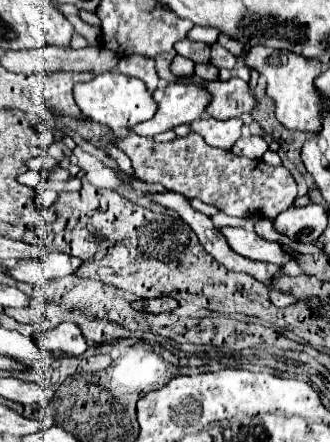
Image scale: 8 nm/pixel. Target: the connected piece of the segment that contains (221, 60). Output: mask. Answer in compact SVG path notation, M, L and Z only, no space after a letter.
M213 44L211 46L211 62L217 66L217 68L227 68L231 70L235 64L237 64L237 58L225 50L221 44Z

